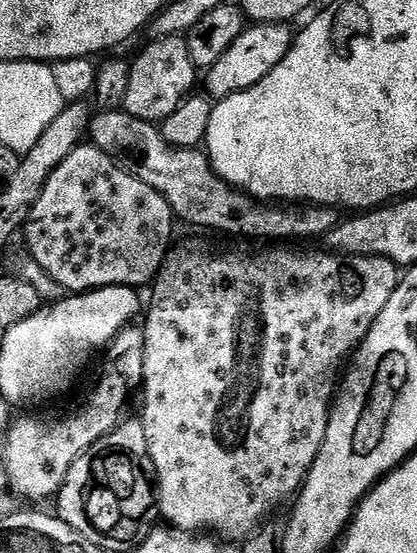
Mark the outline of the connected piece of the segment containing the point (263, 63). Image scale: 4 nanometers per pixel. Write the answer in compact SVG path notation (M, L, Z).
M287 24L248 25L243 34L233 40L233 48L229 48L229 52L225 52L225 56L221 56L221 60L217 60L217 64L213 64L213 68L206 71L206 97L212 100L228 98L265 80L265 76L269 76L269 72L273 72L273 68L277 68L277 64L281 64L281 60L285 60L285 56L291 51L291 29Z

